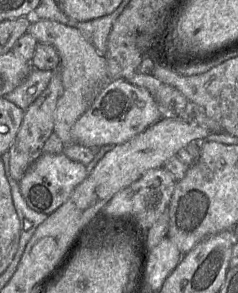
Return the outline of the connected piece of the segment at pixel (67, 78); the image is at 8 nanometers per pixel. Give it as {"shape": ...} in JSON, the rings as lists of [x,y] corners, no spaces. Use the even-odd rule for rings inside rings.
{"shape":[[[47,19],[34,20],[28,27],[27,32],[38,43],[52,45],[60,57],[59,72],[62,79],[63,92],[56,105],[53,133],[60,138],[64,145],[67,145],[74,142],[71,136],[71,129],[76,120],[90,106],[90,93],[93,88],[105,85],[109,80],[105,57],[96,51],[79,29],[60,22]]]}

